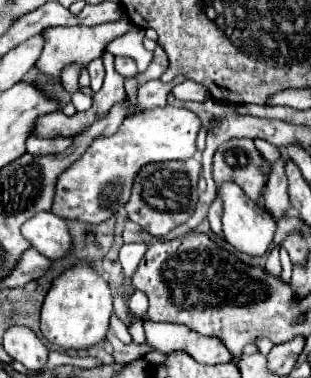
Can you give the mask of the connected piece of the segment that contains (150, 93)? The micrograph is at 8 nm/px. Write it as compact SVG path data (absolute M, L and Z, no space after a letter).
M179 75L170 83L164 84L161 80L149 80L139 88L139 110L149 110L155 106L165 106L167 94L178 84L187 79Z

